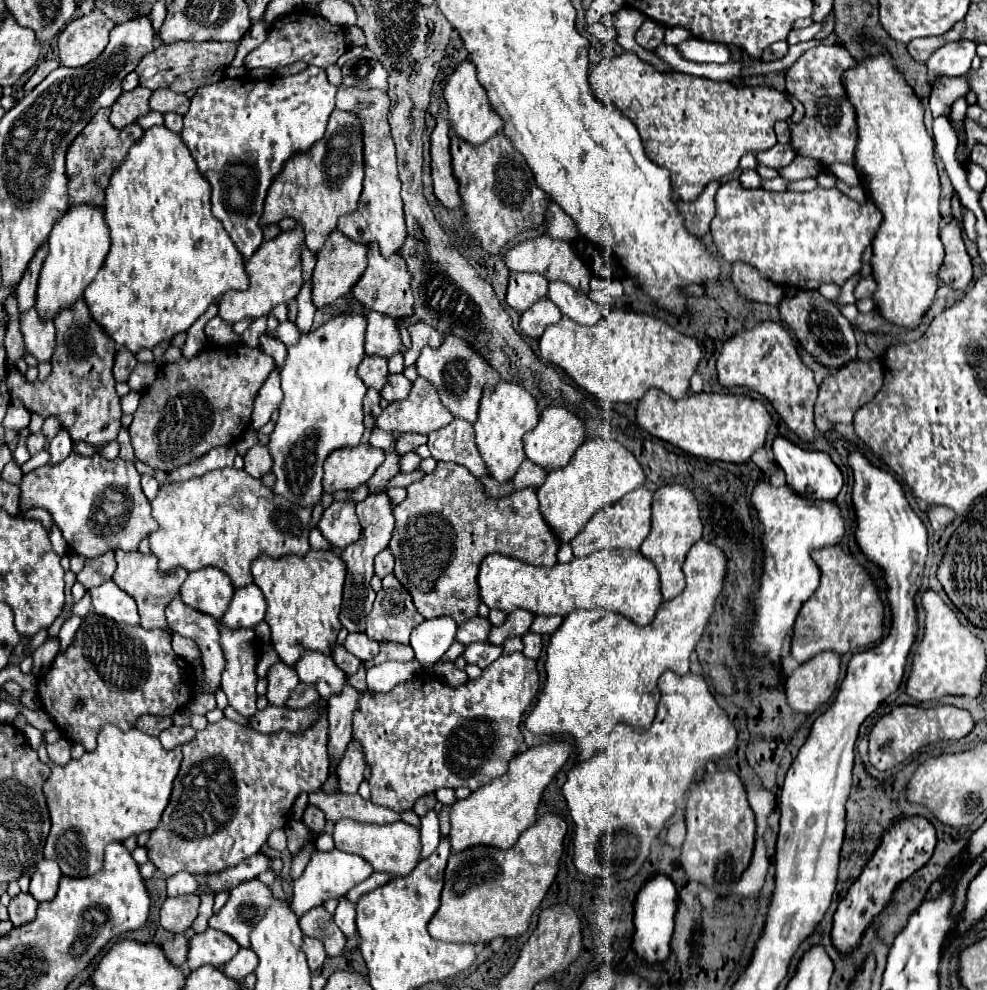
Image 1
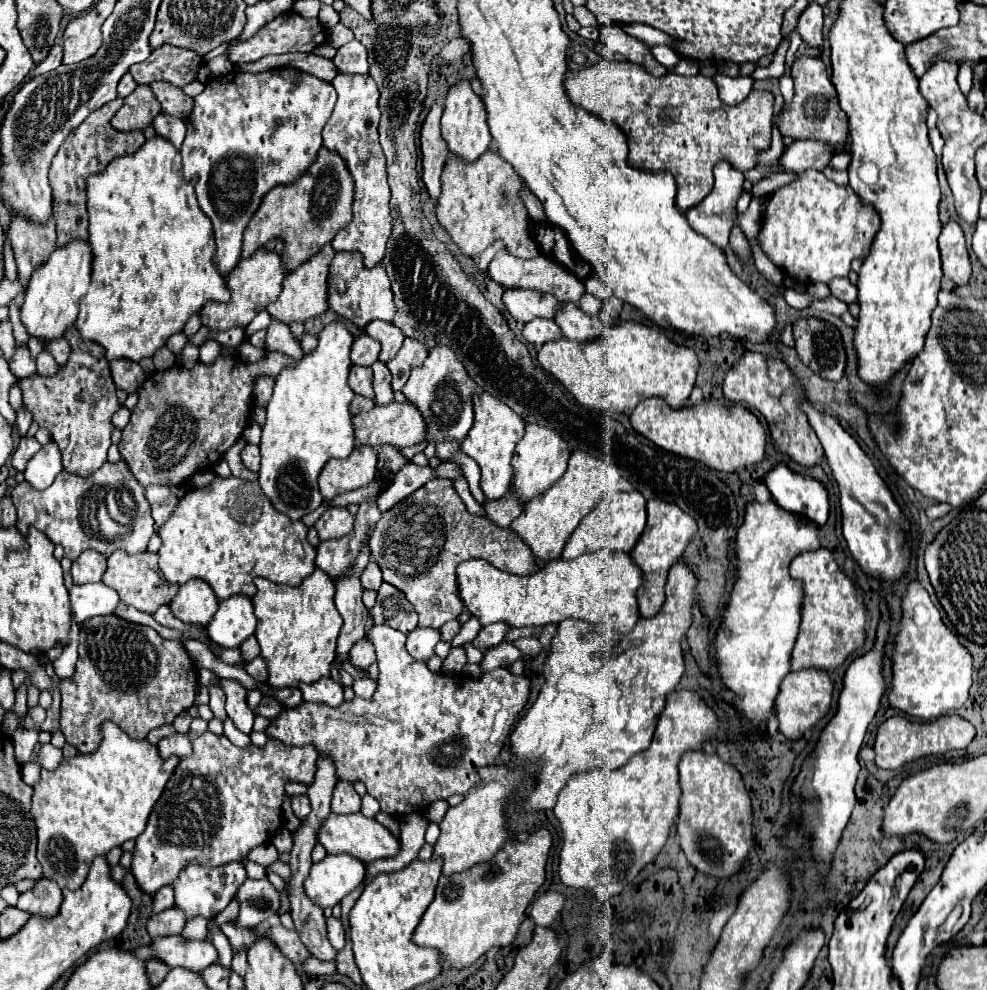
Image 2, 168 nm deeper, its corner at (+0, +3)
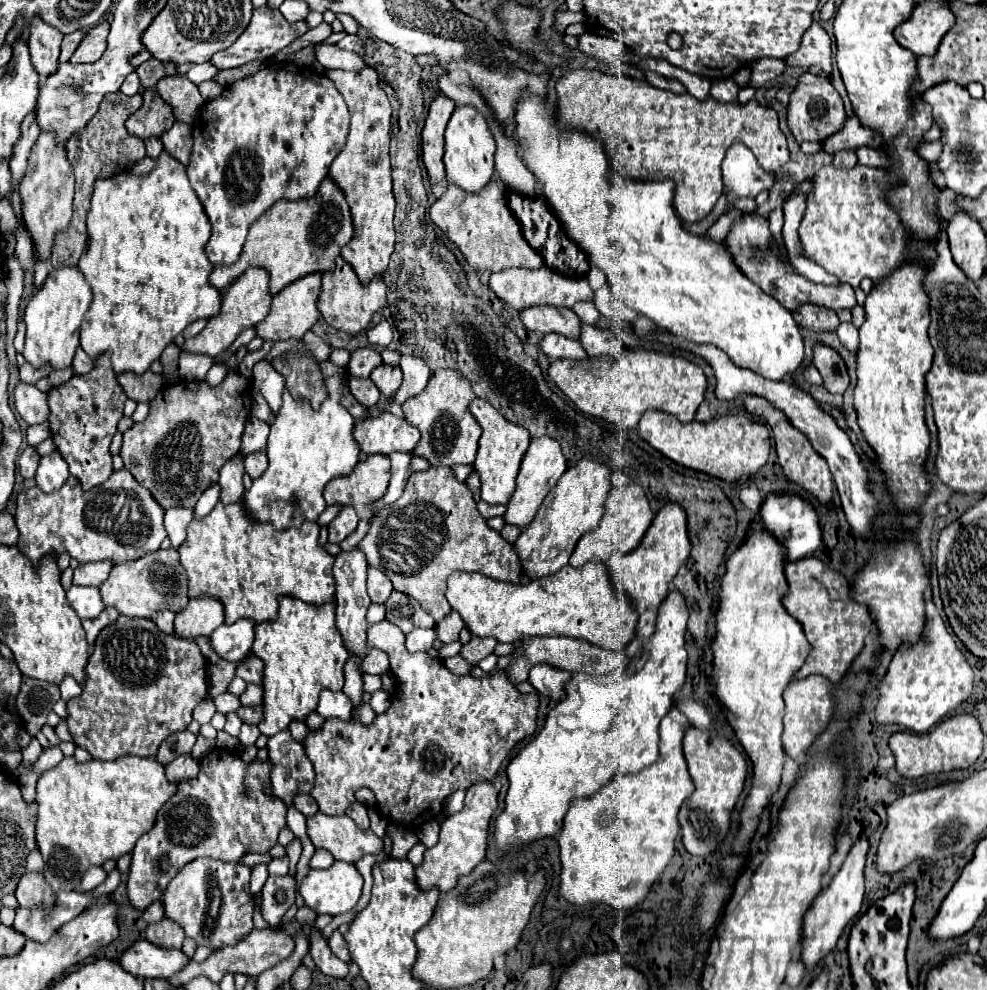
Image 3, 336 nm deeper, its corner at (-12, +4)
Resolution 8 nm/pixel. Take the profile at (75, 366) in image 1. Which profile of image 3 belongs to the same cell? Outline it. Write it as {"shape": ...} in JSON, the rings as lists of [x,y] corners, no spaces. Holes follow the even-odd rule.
{"shape":[[[110,352],[100,354],[94,360],[94,368],[88,374],[72,376],[66,384],[56,386],[48,392],[48,404],[50,404],[48,422],[54,444],[62,454],[62,458],[68,462],[70,474],[80,480],[84,490],[90,490],[106,482],[114,472],[110,442],[116,434],[118,420],[124,416],[126,398],[128,396],[120,388],[116,372],[112,370]]]}

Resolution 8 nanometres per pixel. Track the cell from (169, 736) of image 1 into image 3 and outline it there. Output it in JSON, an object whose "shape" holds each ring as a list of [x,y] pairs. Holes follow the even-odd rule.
{"shape":[[[192,754],[176,756],[170,764],[166,764],[168,780],[176,780],[176,782],[190,780],[192,776],[198,774],[198,770],[200,770],[200,762]]]}

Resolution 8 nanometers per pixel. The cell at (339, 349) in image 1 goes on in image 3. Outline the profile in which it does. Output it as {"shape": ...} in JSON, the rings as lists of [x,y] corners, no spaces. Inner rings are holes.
{"shape":[[[338,372],[334,376],[328,376],[324,380],[324,386],[326,386],[328,396],[326,396],[326,400],[322,402],[322,406],[318,410],[314,410],[308,400],[294,398],[288,390],[284,390],[282,406],[280,406],[274,422],[270,424],[270,436],[268,436],[268,446],[266,446],[270,464],[268,464],[266,472],[260,478],[256,478],[252,488],[246,490],[244,496],[242,496],[250,516],[254,516],[260,522],[270,520],[276,530],[286,530],[290,526],[300,526],[304,522],[316,522],[318,516],[326,508],[326,500],[322,496],[324,486],[336,476],[350,474],[352,468],[360,460],[360,446],[352,436],[352,430],[354,430],[356,422],[354,422],[352,414],[342,406],[344,394],[350,392],[348,390],[348,374]]]}

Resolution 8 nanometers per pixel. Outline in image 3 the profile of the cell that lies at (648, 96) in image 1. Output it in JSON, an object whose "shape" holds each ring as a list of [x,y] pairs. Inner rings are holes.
{"shape":[[[572,70],[564,74],[558,84],[558,122],[560,128],[582,128],[586,132],[592,132],[592,136],[600,138],[604,142],[604,148],[608,152],[608,158],[612,162],[614,174],[620,174],[624,178],[632,180],[664,180],[672,178],[676,182],[676,196],[674,206],[678,216],[684,222],[696,222],[702,220],[706,214],[712,212],[716,200],[722,192],[722,180],[720,180],[720,164],[726,154],[726,150],[734,142],[746,144],[754,156],[758,158],[758,164],[766,172],[776,172],[788,162],[788,146],[786,136],[782,134],[778,126],[778,114],[772,108],[766,108],[758,104],[756,100],[750,100],[746,104],[734,102],[718,102],[712,96],[706,100],[698,100],[684,94],[674,94],[668,90],[660,90],[650,86],[646,80],[640,78],[624,78],[624,76],[610,76],[600,70]]]}

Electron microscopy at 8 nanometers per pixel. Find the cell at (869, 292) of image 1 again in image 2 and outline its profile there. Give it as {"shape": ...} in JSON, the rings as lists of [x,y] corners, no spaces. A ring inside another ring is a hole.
{"shape":[[[846,277],[832,279],[832,281],[828,283],[828,287],[830,287],[830,295],[832,295],[832,297],[836,297],[836,299],[848,303],[848,305],[854,303],[856,297],[858,297],[858,289],[856,289]]]}

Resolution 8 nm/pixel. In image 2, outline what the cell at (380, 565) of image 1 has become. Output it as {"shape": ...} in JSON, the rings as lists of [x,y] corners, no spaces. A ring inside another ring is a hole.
{"shape":[[[370,561],[364,569],[364,573],[360,573],[360,583],[362,583],[364,591],[378,591],[380,589],[382,573],[380,573],[380,567],[374,561]]]}

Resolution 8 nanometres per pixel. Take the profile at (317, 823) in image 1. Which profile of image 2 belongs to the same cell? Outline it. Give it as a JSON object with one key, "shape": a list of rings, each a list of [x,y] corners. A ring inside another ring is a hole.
{"shape":[[[300,795],[300,797],[292,797],[292,811],[298,819],[306,819],[308,813],[310,813],[310,801],[306,795]]]}

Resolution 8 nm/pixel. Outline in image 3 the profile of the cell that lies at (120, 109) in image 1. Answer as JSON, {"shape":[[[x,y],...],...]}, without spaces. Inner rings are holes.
{"shape":[[[146,88],[142,92],[142,98],[144,98],[144,102],[142,102],[140,110],[136,110],[126,120],[128,132],[134,134],[134,136],[140,136],[144,140],[150,138],[150,136],[162,136],[176,122],[172,108],[152,88]]]}

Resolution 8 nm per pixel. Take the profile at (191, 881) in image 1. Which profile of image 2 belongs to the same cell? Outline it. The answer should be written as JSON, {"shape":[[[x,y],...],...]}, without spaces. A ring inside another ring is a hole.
{"shape":[[[166,885],[164,889],[160,889],[154,895],[154,903],[152,903],[152,913],[160,913],[168,907],[174,907],[174,895],[172,895],[172,887]]]}

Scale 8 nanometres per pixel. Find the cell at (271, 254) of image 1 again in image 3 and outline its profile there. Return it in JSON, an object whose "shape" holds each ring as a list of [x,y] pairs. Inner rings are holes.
{"shape":[[[248,268],[224,292],[224,304],[222,304],[220,314],[208,318],[206,328],[198,336],[186,340],[182,350],[200,352],[200,354],[208,354],[208,356],[222,354],[242,334],[244,328],[256,326],[260,320],[264,320],[268,316],[270,306],[272,306],[272,298],[274,298],[274,294],[270,292],[270,272],[266,268]]]}

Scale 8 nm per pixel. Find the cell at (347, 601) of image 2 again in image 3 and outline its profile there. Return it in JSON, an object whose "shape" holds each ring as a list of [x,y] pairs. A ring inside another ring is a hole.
{"shape":[[[350,654],[350,658],[344,664],[346,684],[344,684],[342,690],[352,698],[354,706],[358,706],[362,702],[362,676],[360,676],[360,670],[358,670],[358,662],[360,662],[360,658],[356,654]]]}

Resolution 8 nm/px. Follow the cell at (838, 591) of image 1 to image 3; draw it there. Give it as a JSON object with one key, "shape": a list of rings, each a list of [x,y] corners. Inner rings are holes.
{"shape":[[[806,556],[788,562],[786,576],[790,590],[788,596],[784,598],[784,606],[796,620],[800,620],[806,638],[812,644],[812,650],[802,668],[796,672],[796,678],[822,674],[830,682],[838,684],[848,672],[852,660],[864,648],[864,640],[872,630],[874,620],[870,616],[870,610],[850,596],[848,580],[840,572],[834,572],[816,556]]]}

